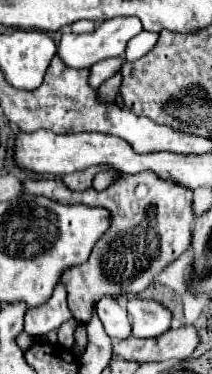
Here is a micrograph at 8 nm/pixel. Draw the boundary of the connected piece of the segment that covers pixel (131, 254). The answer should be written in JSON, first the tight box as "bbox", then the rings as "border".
{"bbox":[23,172,195,324],"border":[[[153,172],[123,174],[103,192],[93,188],[85,192],[73,192],[63,184],[61,178],[27,180],[23,188],[29,194],[47,196],[61,204],[103,206],[113,216],[113,226],[95,244],[91,258],[85,264],[65,270],[61,276],[61,284],[65,284],[67,290],[69,310],[73,312],[73,318],[83,324],[91,318],[93,304],[99,302],[105,294],[117,296],[123,292],[143,292],[169,262],[179,258],[191,246],[191,226],[195,222],[193,192],[185,186],[161,180]]]}

